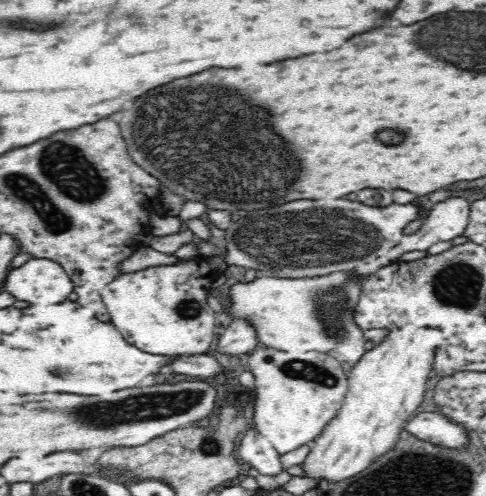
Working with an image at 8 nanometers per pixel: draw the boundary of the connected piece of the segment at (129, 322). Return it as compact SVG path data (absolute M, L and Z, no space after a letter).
M203 257L183 259L174 266L154 266L138 272L125 272L101 294L111 323L134 346L149 354L200 355L209 349L214 338L214 310L208 305L207 290L211 288L214 273Z

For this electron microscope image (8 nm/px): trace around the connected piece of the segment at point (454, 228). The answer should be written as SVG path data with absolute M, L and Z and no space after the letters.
M452 196L446 202L438 202L430 208L426 220L420 224L420 228L404 236L394 250L390 250L390 258L382 256L382 266L388 264L390 260L398 258L400 252L410 252L410 250L426 250L428 246L442 241L450 241L452 238L461 236L462 230L468 224L468 210L470 202L462 196Z

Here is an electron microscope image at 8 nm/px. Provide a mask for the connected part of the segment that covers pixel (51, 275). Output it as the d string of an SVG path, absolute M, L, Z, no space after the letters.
M32 258L8 272L4 290L24 304L60 304L72 292L68 273L56 262Z

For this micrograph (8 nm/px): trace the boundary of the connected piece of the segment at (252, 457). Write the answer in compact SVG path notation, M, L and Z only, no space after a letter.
M251 429L240 436L241 442L238 448L238 456L256 468L264 476L278 476L284 472L281 454L276 451L266 437Z

